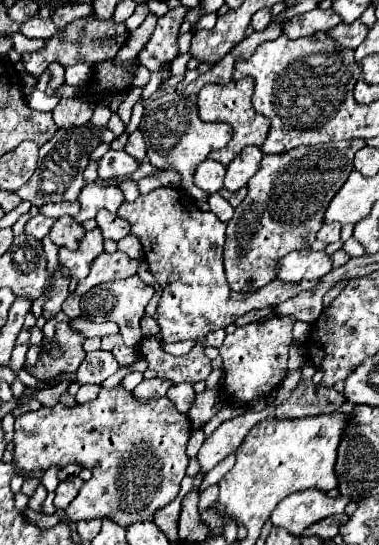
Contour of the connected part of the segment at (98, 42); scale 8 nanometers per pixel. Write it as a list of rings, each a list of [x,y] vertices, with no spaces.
[[[91,21],[87,27],[85,27],[85,33],[83,33],[83,39],[79,43],[67,43],[59,37],[59,33],[55,33],[51,39],[45,41],[45,47],[37,53],[31,53],[31,55],[23,55],[23,61],[25,61],[25,67],[27,71],[33,75],[33,77],[39,77],[47,67],[49,63],[57,61],[61,65],[75,65],[75,63],[87,63],[87,65],[97,65],[97,63],[103,63],[107,59],[113,59],[115,53],[119,51],[119,47],[127,41],[129,37],[129,31],[123,23],[113,23],[113,21],[107,21],[107,23],[101,23],[101,21]]]

